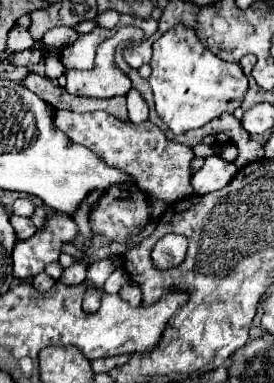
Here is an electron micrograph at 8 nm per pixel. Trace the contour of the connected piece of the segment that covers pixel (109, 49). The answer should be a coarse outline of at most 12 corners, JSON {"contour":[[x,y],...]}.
{"contour":[[120,27],[98,45],[96,67],[66,71],[66,91],[110,99],[126,95],[130,79],[114,65],[120,41],[142,39],[142,29]]}

